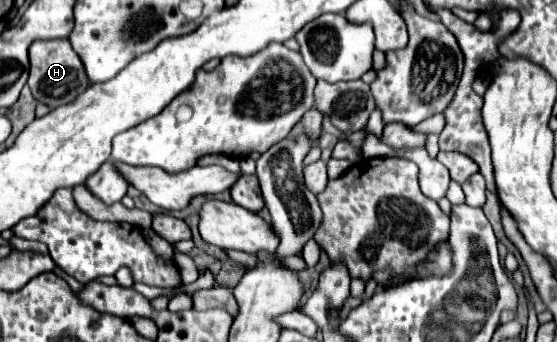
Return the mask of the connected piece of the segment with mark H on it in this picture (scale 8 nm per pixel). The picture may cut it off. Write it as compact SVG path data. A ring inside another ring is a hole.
M68 38L60 40L36 40L30 46L30 78L28 86L32 90L32 96L38 102L48 104L50 108L58 108L62 104L72 102L84 88L88 88L88 78L82 66L82 60L74 52Z

